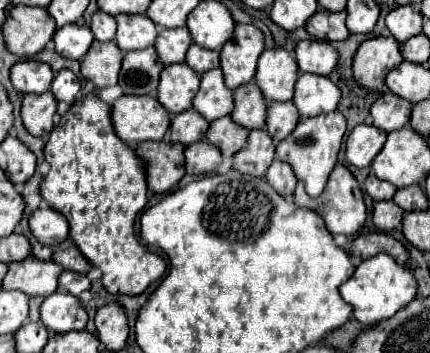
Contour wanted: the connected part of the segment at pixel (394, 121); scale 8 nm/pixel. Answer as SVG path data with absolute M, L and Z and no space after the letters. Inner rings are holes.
M386 91L374 101L370 113L372 113L372 119L374 119L372 125L390 133L394 129L402 129L404 125L408 125L412 105L410 105L410 101L396 97L394 93Z

